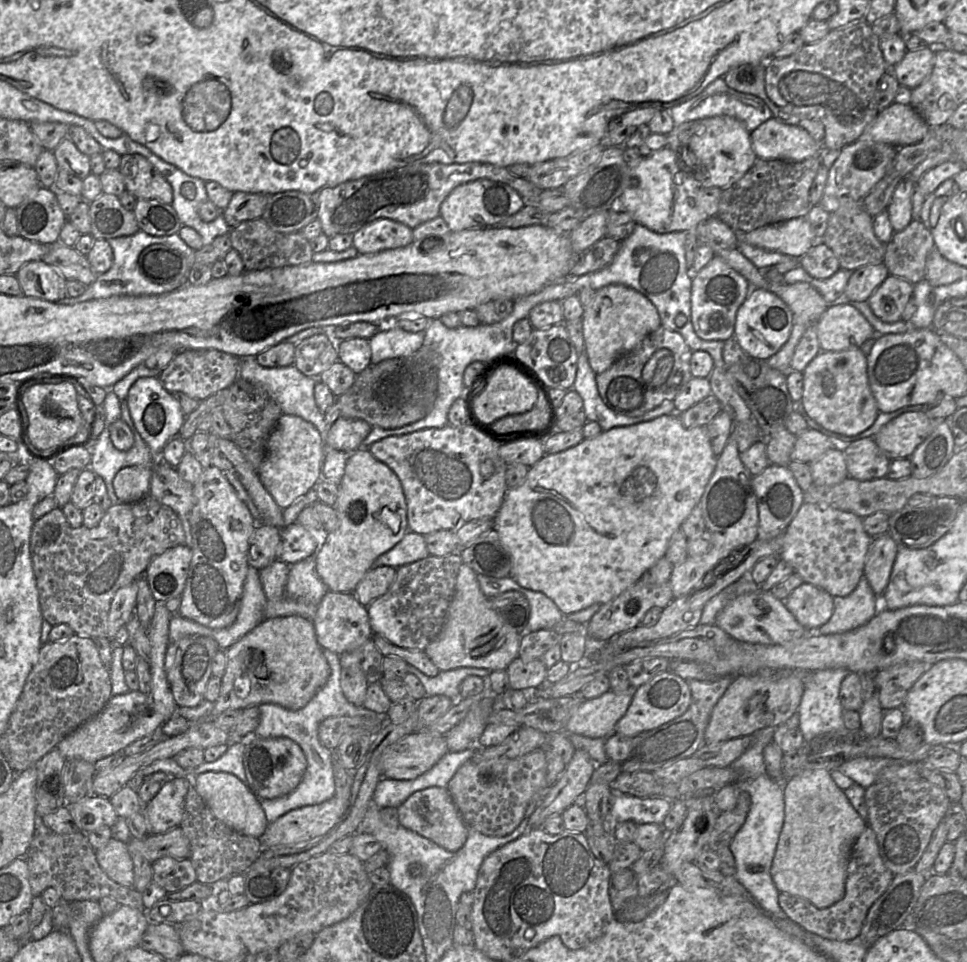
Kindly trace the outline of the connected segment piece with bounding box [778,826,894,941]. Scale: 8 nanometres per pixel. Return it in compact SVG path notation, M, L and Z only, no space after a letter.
M866 826L862 833L858 836L854 842L848 865L847 865L847 876L845 881L845 894L842 899L837 901L826 908L818 908L813 905L810 901L805 898L792 896L787 893L780 892L779 894L779 905L785 912L787 917L793 922L798 924L801 928L819 935L823 938L837 941L848 941L855 939L861 931L864 920L869 909L876 902L876 900L886 891L892 879L894 878L893 873L885 866L882 857L879 852L879 846L877 843L876 835L873 829Z

